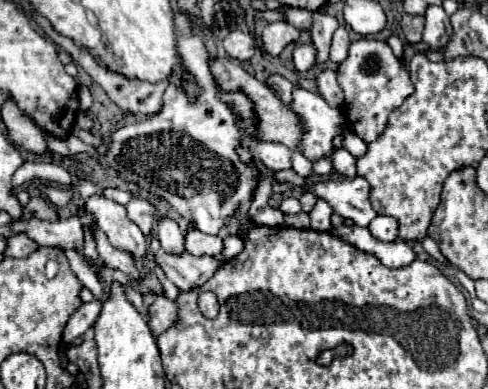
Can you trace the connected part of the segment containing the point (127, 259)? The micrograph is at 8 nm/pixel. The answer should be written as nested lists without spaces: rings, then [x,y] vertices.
[[[92,226],[94,230],[94,236],[98,240],[98,254],[100,258],[104,260],[106,266],[114,268],[114,270],[122,270],[124,274],[130,274],[130,278],[138,278],[138,268],[132,260],[132,256],[128,252],[122,252],[122,250],[116,250],[104,236],[104,232],[98,228],[98,226]]]

